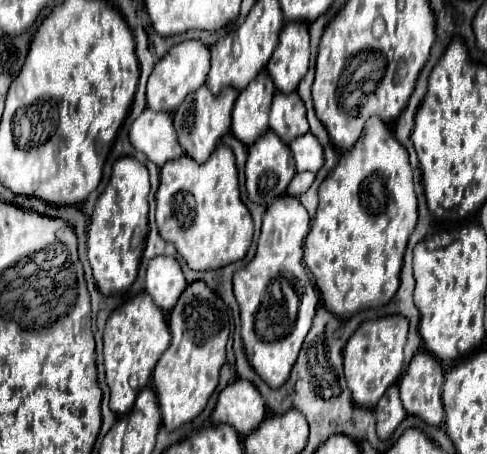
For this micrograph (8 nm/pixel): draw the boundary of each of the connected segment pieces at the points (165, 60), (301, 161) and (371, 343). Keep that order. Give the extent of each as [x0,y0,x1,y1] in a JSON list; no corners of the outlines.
[[147,40,209,112],[289,132,323,172],[343,314,409,410]]

